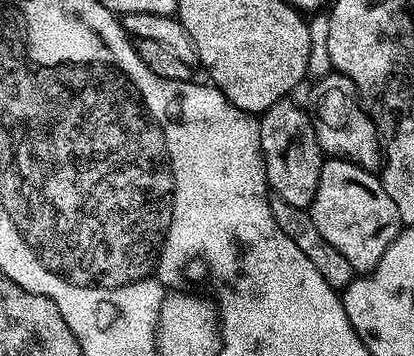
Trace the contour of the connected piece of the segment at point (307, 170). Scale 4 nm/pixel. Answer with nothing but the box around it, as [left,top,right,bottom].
[259,100,326,210]

